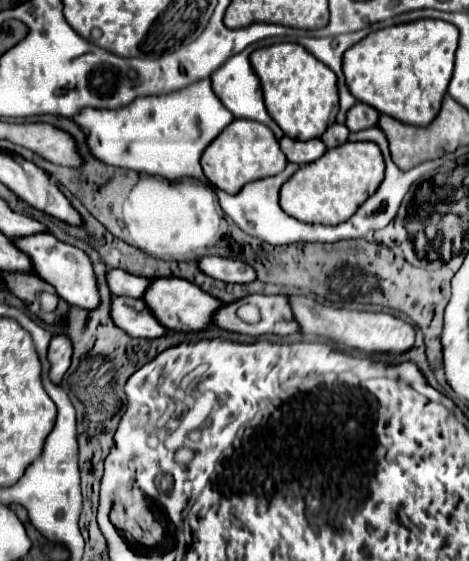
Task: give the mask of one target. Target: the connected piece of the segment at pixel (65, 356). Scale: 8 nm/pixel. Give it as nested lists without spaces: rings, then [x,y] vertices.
[[[55,336],[49,344],[49,362],[51,362],[51,370],[49,370],[49,378],[53,384],[61,384],[69,364],[71,364],[71,342],[67,342],[65,336]]]

